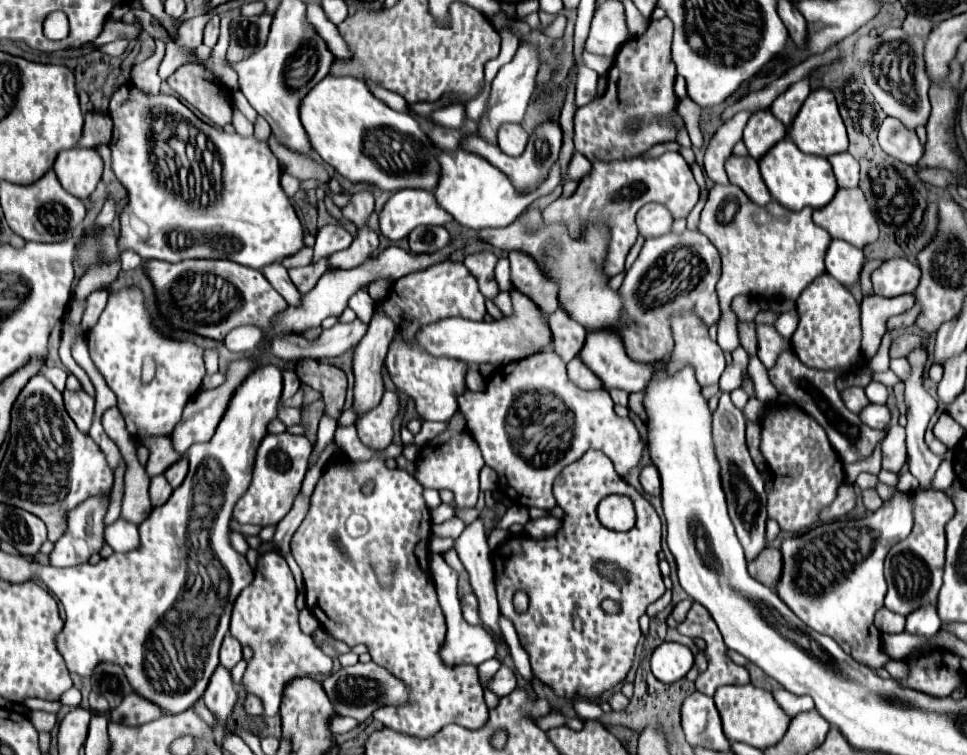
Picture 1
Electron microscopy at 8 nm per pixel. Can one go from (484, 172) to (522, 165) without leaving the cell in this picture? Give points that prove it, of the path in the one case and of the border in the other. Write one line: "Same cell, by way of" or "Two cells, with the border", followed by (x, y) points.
Two cells, with the border (461, 145), (466, 151), (477, 153), (493, 164), (494, 167), (499, 168), (501, 172), (504, 172), (517, 192), (539, 192)

